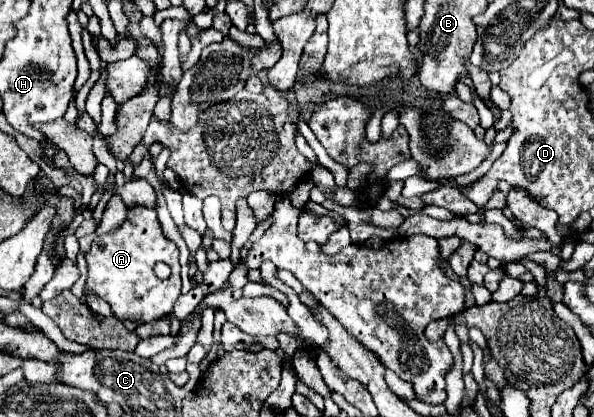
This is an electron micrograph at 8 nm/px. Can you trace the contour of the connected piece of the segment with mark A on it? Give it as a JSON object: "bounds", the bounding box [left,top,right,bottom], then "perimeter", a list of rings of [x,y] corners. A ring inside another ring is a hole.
{"bounds":[85,207,181,323],"perimeter":[[[141,207],[129,209],[125,223],[117,231],[97,237],[85,259],[89,265],[85,291],[93,291],[103,297],[109,303],[113,317],[121,321],[149,323],[153,319],[171,315],[173,305],[181,295],[179,249],[163,235],[157,211]],[[159,261],[165,261],[171,267],[169,279],[159,279],[153,273],[153,267]]]}

